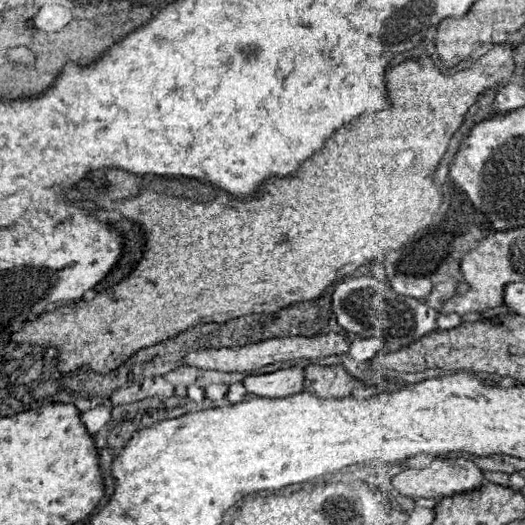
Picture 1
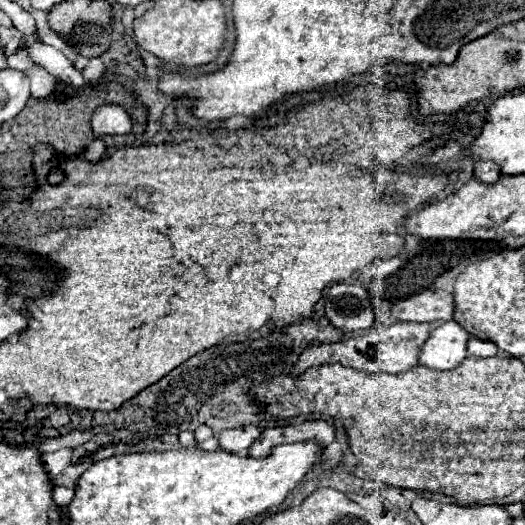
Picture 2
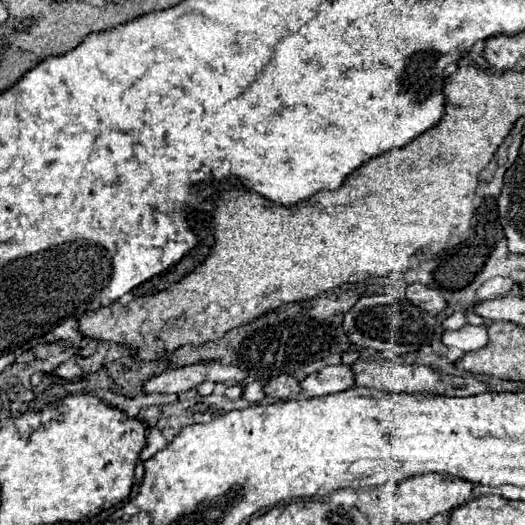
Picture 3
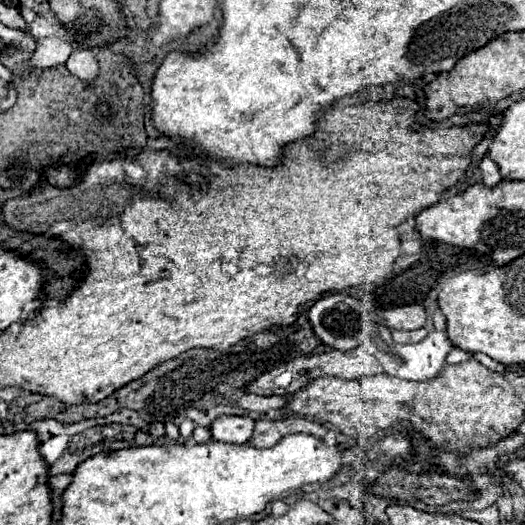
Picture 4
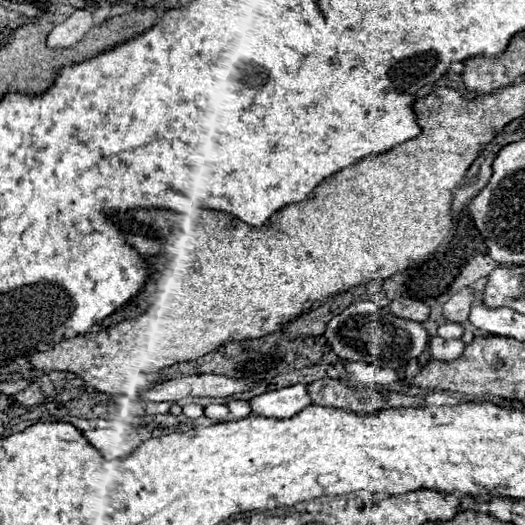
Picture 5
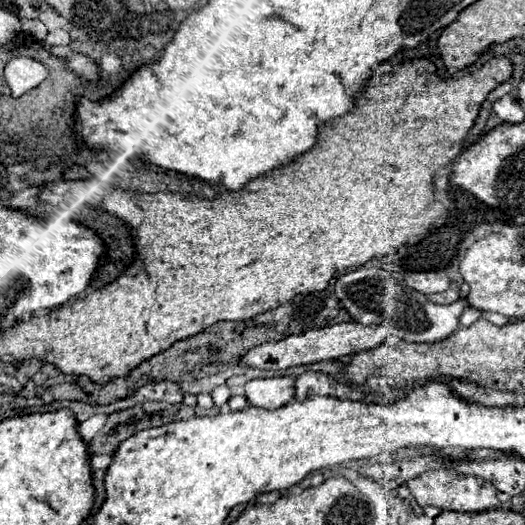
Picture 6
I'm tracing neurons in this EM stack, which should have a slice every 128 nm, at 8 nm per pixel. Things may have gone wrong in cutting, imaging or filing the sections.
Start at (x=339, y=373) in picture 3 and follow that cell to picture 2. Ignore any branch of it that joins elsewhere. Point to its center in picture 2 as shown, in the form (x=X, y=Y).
(x=235, y=441)

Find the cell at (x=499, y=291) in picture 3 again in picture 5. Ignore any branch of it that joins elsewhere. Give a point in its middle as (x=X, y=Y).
(x=457, y=309)

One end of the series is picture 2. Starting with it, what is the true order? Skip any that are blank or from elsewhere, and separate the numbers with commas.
2, 4, 6, 1, 5, 3

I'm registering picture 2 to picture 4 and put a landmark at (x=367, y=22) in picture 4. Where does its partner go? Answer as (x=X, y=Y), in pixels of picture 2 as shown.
(x=369, y=16)

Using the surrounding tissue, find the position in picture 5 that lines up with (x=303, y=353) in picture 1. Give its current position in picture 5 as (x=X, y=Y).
(x=295, y=377)

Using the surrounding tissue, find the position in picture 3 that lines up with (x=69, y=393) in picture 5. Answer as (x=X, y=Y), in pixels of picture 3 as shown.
(x=91, y=366)

